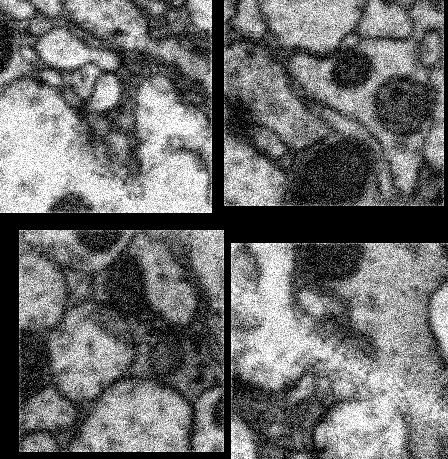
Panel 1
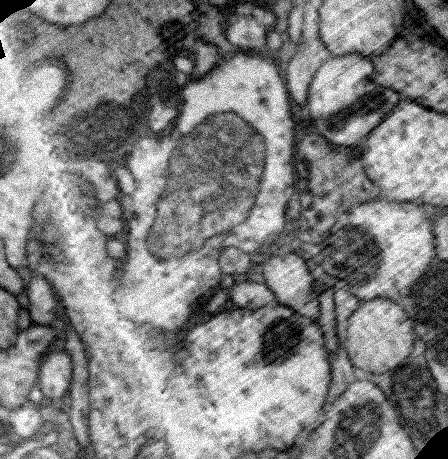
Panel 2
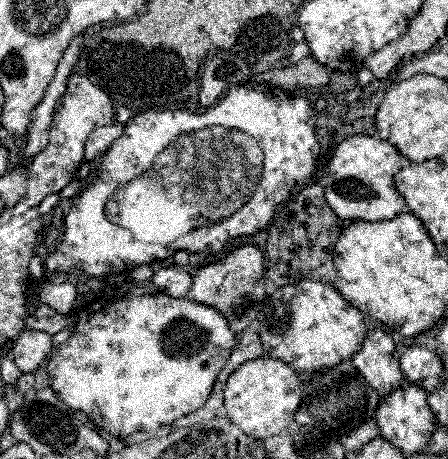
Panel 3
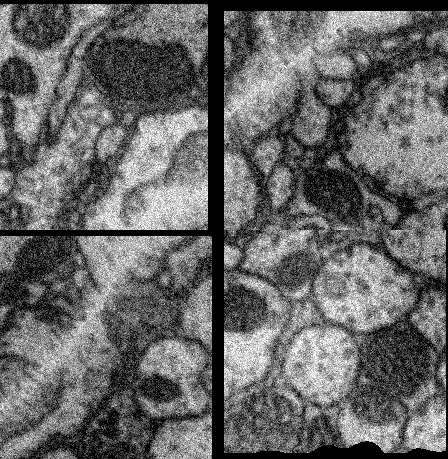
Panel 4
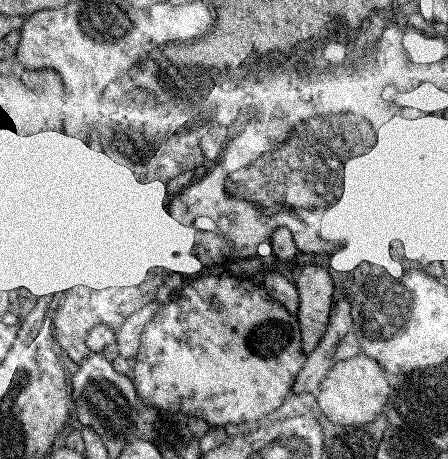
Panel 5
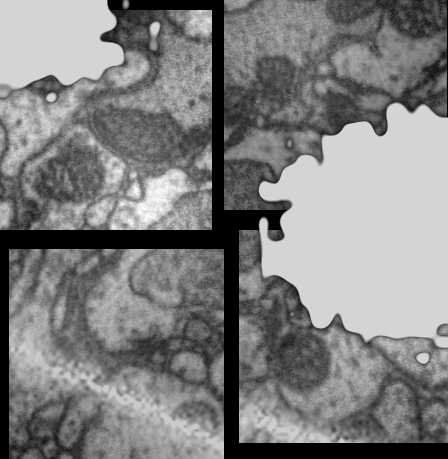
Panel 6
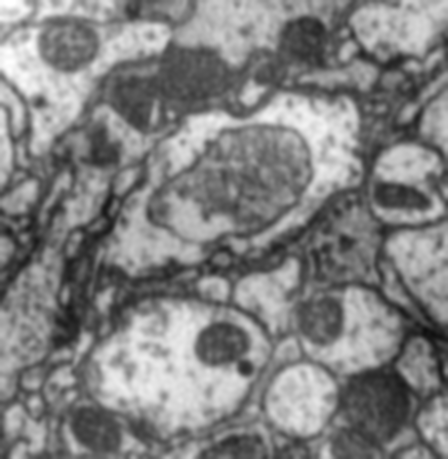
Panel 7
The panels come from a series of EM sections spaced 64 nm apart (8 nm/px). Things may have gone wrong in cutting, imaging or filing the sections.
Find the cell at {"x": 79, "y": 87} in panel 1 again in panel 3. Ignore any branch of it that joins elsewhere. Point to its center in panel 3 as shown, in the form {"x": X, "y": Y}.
{"x": 46, "y": 319}

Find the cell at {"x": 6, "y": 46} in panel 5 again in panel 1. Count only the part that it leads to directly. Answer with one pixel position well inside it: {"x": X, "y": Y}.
{"x": 423, "y": 18}

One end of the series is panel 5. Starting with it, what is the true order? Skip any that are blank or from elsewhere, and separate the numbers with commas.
5, 2, 6, 7, 3, 4, 1

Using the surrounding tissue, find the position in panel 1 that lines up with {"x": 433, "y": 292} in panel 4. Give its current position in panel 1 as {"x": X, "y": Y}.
{"x": 71, "y": 415}

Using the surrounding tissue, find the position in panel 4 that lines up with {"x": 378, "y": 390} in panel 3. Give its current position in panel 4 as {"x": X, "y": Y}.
{"x": 434, "y": 347}

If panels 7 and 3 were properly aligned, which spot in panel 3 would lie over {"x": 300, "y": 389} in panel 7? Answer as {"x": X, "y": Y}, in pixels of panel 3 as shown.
{"x": 259, "y": 386}

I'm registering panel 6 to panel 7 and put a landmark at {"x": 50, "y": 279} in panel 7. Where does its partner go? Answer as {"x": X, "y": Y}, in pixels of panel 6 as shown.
{"x": 42, "y": 316}

